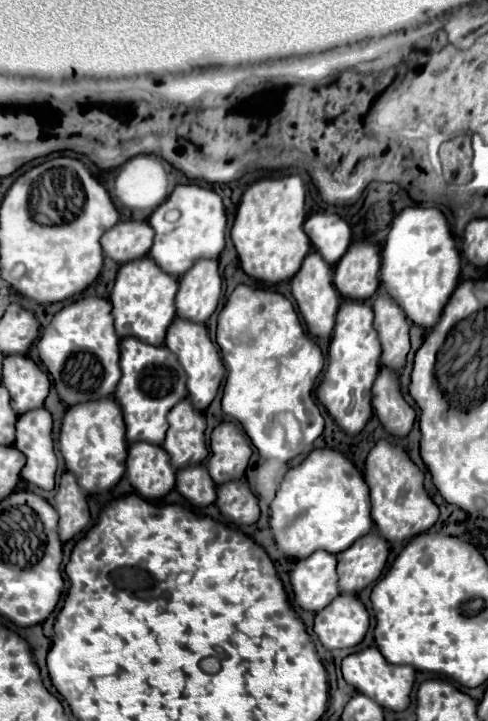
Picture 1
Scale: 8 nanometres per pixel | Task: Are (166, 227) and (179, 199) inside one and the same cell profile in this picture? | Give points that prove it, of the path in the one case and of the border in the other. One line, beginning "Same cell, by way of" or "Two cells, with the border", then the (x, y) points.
Same cell, by way of (161, 224), (158, 215)

